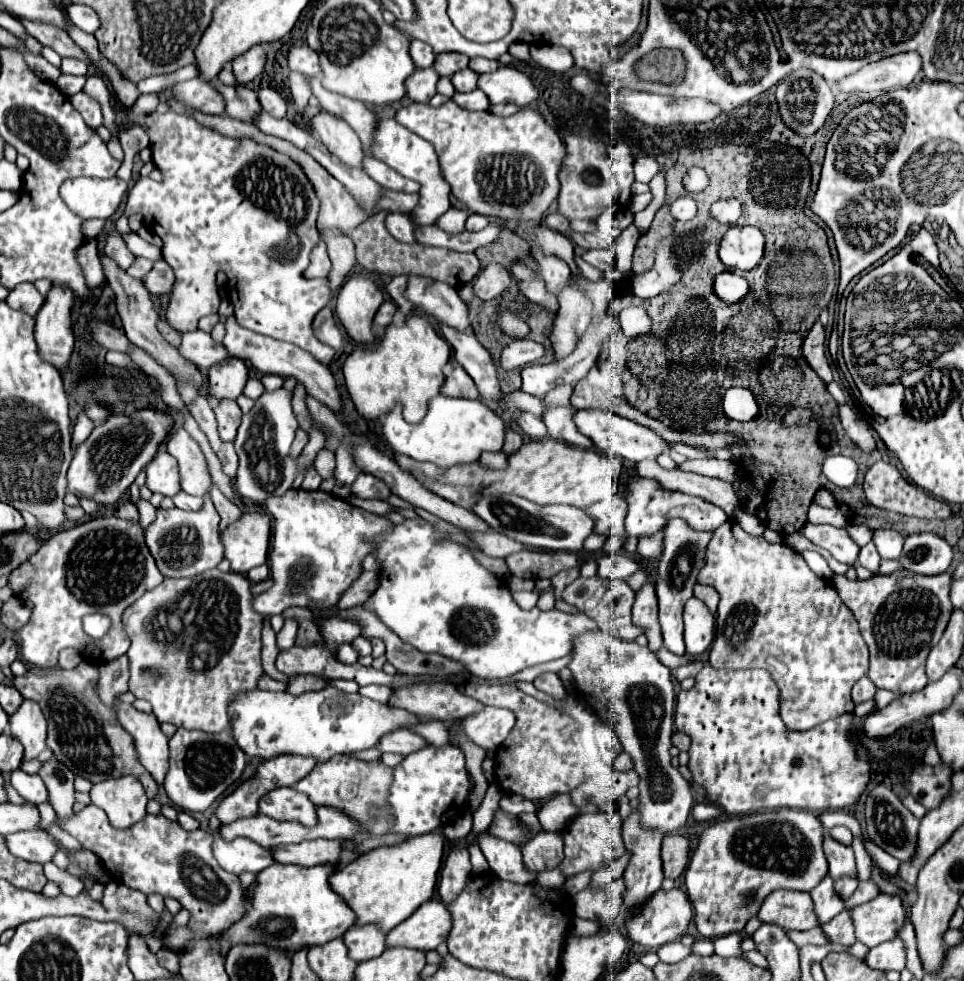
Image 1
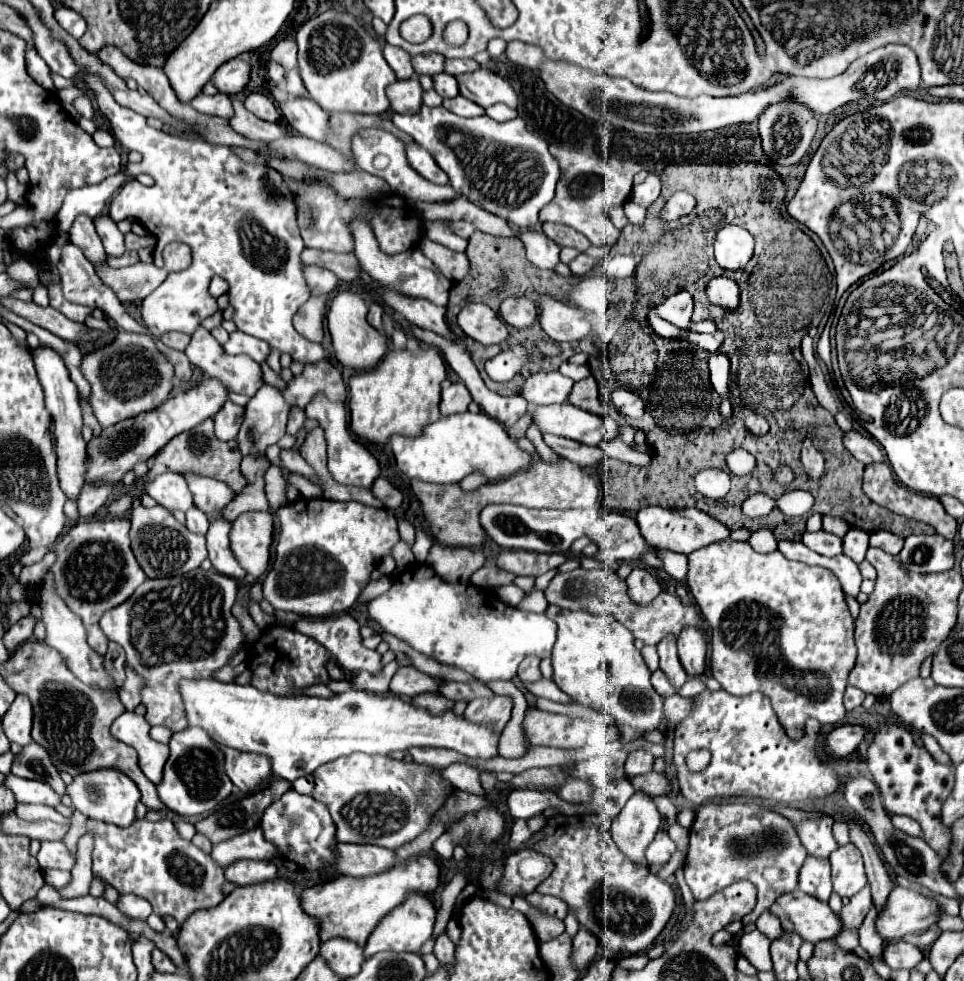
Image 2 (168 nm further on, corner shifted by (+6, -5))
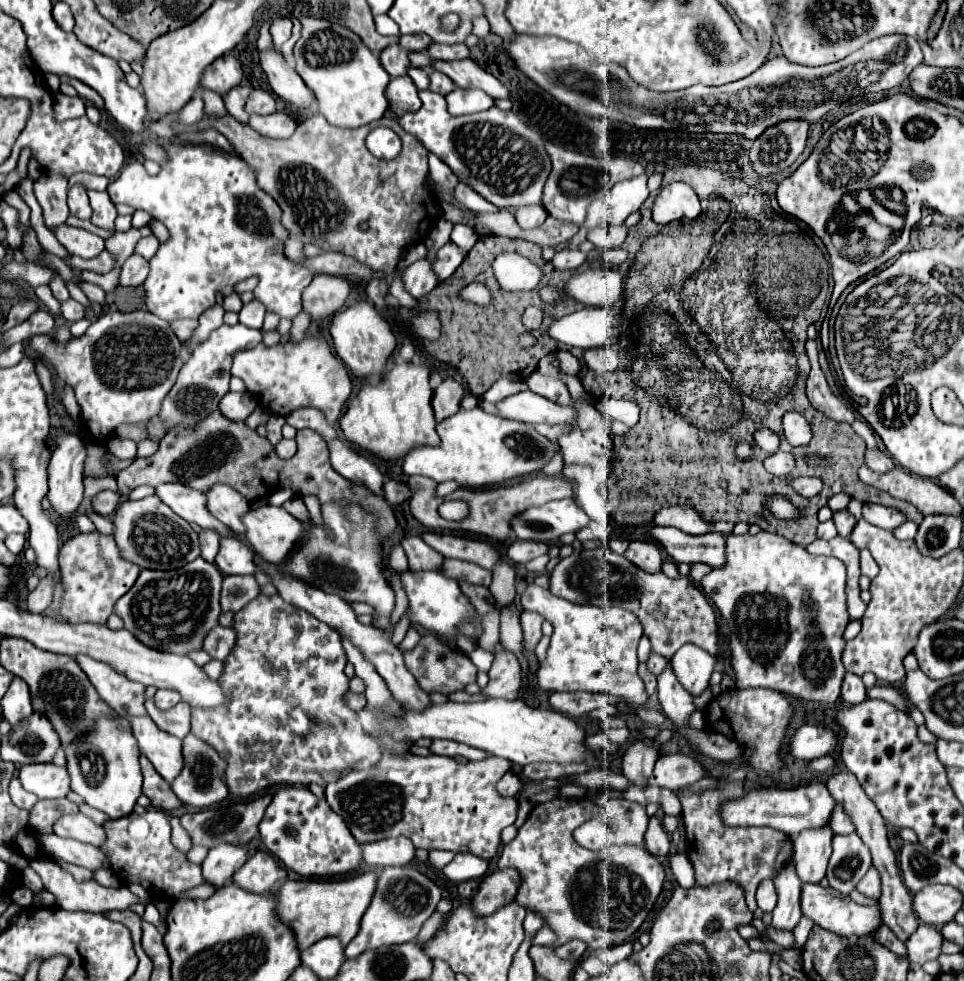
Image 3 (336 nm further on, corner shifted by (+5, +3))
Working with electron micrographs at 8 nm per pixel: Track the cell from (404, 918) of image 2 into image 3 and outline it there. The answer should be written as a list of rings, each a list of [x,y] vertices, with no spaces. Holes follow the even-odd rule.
[[[406,866],[384,868],[378,878],[376,894],[362,918],[360,932],[346,946],[346,958],[356,958],[364,950],[374,950],[380,946],[414,942],[422,924],[436,910],[436,904],[440,902],[440,898],[442,898],[440,888],[432,880],[428,880],[424,874],[420,874],[416,868],[406,868]]]

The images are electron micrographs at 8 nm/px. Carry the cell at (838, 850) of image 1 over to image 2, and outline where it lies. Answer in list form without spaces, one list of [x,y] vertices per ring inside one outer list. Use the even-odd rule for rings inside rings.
[[[823,814],[819,818],[805,818],[795,824],[799,840],[803,842],[809,854],[815,854],[817,858],[829,858],[829,854],[839,848],[831,834],[833,822],[835,822],[833,816]]]

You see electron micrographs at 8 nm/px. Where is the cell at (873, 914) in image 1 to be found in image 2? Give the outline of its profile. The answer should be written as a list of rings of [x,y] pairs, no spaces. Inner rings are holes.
[[[895,886],[885,910],[877,916],[875,926],[883,940],[901,938],[905,934],[919,934],[939,922],[941,904],[925,894]]]

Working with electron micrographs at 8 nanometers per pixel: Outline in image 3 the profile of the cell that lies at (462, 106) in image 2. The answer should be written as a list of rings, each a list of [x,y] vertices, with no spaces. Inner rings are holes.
[[[472,88],[452,90],[446,96],[446,102],[448,102],[448,112],[452,116],[474,114],[474,112],[482,112],[482,110],[488,110],[494,106],[494,100],[488,94],[484,94],[482,90],[472,90]]]

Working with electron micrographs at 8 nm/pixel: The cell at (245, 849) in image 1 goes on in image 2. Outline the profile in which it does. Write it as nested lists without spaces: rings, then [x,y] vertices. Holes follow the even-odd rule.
[[[241,860],[225,868],[225,878],[237,886],[263,884],[267,880],[275,880],[277,868],[271,860]]]

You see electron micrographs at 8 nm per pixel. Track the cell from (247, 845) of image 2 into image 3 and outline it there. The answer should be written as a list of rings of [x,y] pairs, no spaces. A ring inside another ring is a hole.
[[[222,842],[218,846],[214,846],[206,860],[202,862],[202,870],[204,870],[204,878],[206,882],[214,884],[214,886],[224,886],[232,874],[248,860],[248,846],[246,844],[228,844]]]

